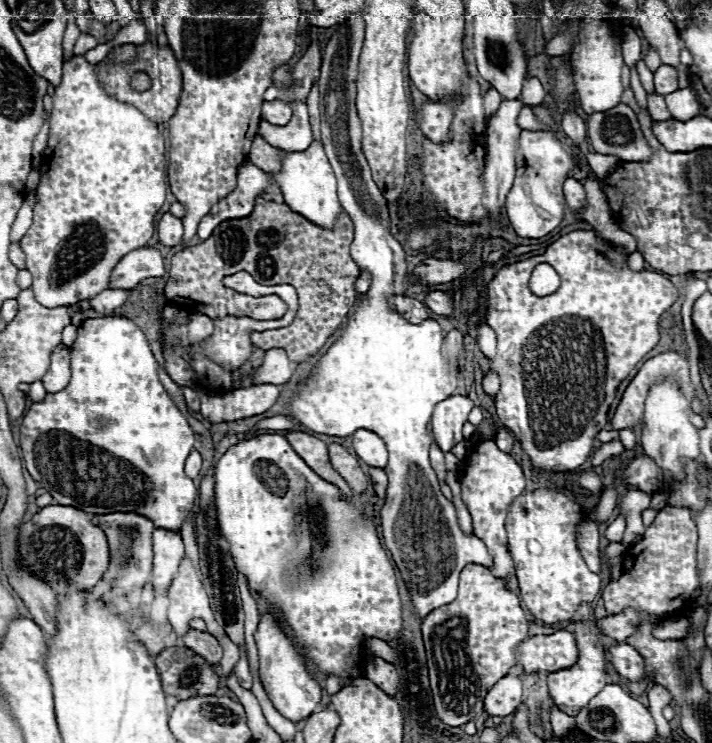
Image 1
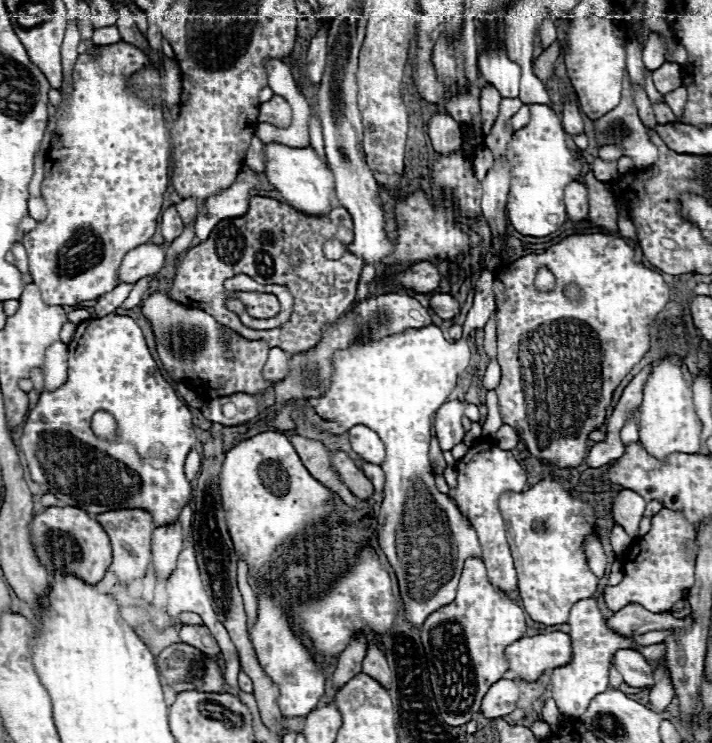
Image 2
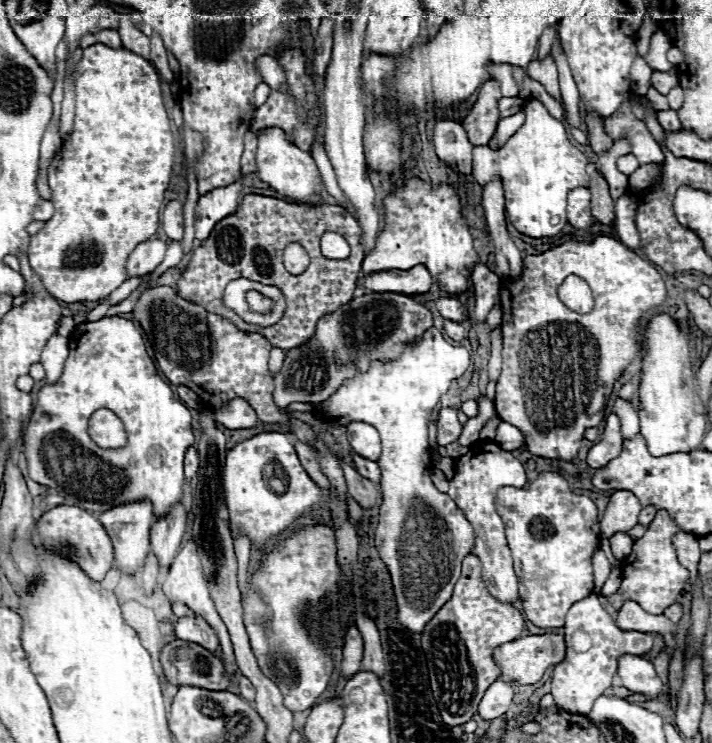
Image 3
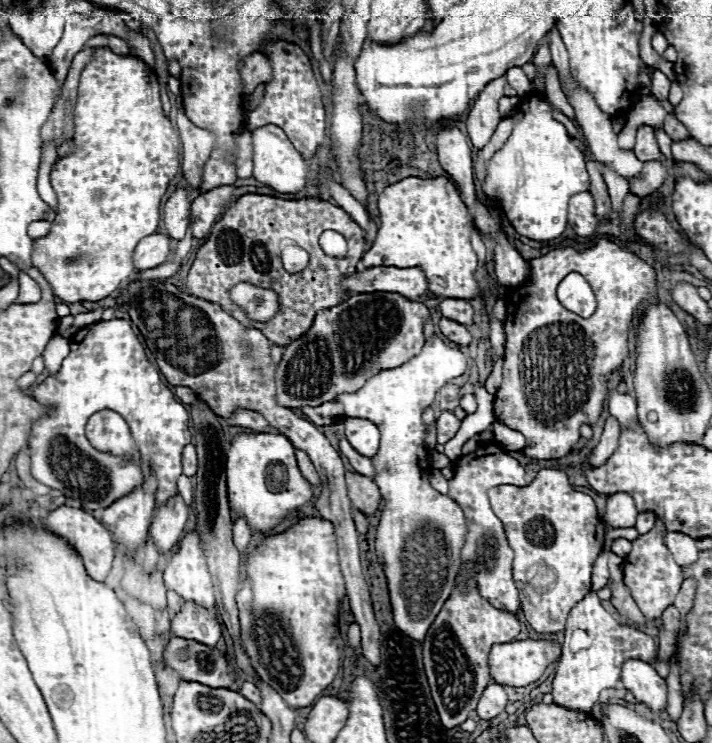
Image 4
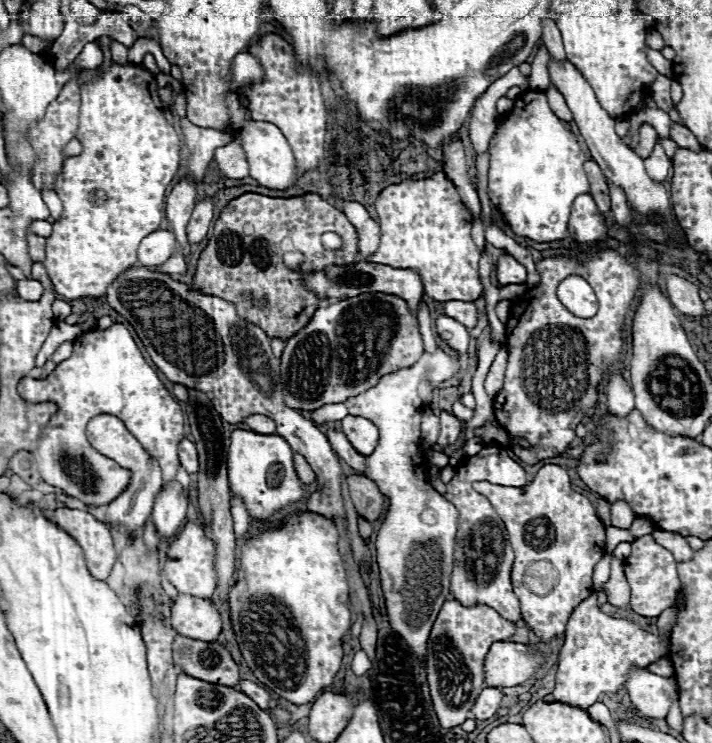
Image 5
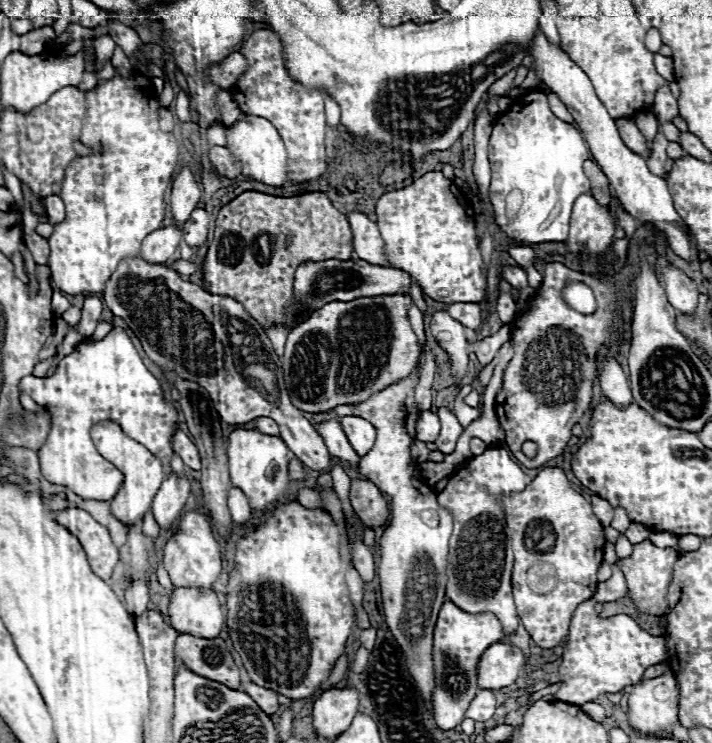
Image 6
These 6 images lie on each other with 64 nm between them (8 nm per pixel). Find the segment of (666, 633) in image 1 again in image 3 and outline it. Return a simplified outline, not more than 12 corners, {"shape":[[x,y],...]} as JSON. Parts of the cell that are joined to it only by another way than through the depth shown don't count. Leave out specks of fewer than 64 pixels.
{"shape":[[598,596],[566,614],[566,660],[552,696],[590,712],[618,656],[646,656],[654,638],[620,630]]}

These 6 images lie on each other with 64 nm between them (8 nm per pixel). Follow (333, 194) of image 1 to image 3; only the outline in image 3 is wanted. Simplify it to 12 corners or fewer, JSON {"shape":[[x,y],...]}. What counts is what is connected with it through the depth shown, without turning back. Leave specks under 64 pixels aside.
{"shape":[[258,136],[258,176],[298,204],[341,205],[310,152]]}

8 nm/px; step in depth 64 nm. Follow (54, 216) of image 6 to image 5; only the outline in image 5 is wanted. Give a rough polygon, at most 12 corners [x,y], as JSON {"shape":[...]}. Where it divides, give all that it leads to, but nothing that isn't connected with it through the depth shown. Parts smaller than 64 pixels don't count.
{"shape":[[44,188],[42,198],[54,220],[62,214],[62,202],[56,192]]}

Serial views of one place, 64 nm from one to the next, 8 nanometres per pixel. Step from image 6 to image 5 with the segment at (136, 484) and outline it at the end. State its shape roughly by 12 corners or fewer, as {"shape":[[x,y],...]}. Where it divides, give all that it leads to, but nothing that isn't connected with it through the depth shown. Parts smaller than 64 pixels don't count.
{"shape":[[88,422],[88,440],[132,470],[130,486],[108,504],[106,522],[132,540],[152,514],[162,474],[124,422]]}

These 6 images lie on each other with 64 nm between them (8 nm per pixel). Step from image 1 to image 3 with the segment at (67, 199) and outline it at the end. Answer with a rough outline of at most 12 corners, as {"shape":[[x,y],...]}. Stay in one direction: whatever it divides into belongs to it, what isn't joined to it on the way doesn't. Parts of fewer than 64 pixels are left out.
{"shape":[[84,48],[30,266],[102,300],[158,228],[174,136],[152,62]]}

